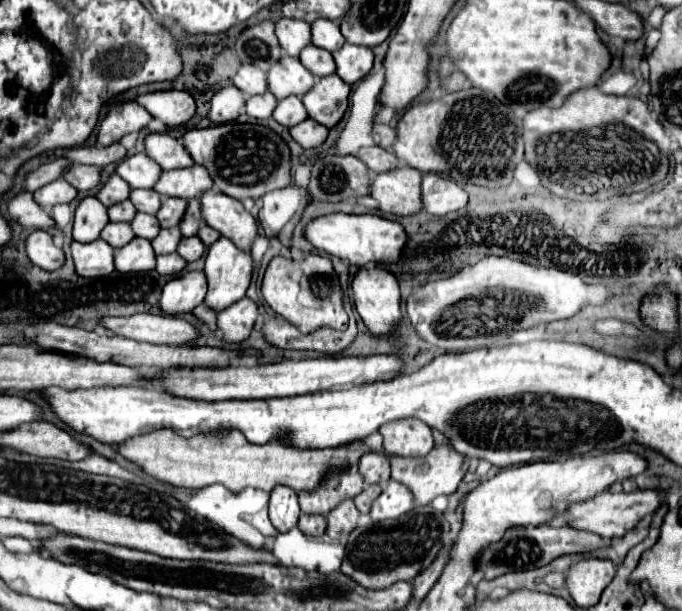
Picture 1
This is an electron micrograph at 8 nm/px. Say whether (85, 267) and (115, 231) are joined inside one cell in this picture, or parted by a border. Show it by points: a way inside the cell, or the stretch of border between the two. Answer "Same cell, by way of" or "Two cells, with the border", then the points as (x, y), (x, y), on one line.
Two cells, with the border (99, 237), (102, 240), (105, 240), (108, 244), (110, 244), (110, 246), (112, 246), (112, 248), (115, 249)

